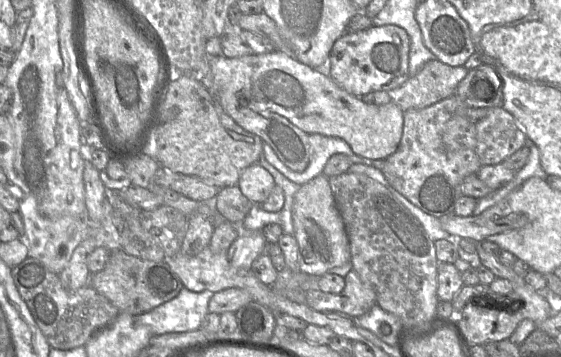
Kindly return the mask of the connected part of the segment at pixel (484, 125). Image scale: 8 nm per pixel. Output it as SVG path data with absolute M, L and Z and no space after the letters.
M488 107L489 114L475 123L476 152L482 166L500 164L527 145L527 136L503 107Z

